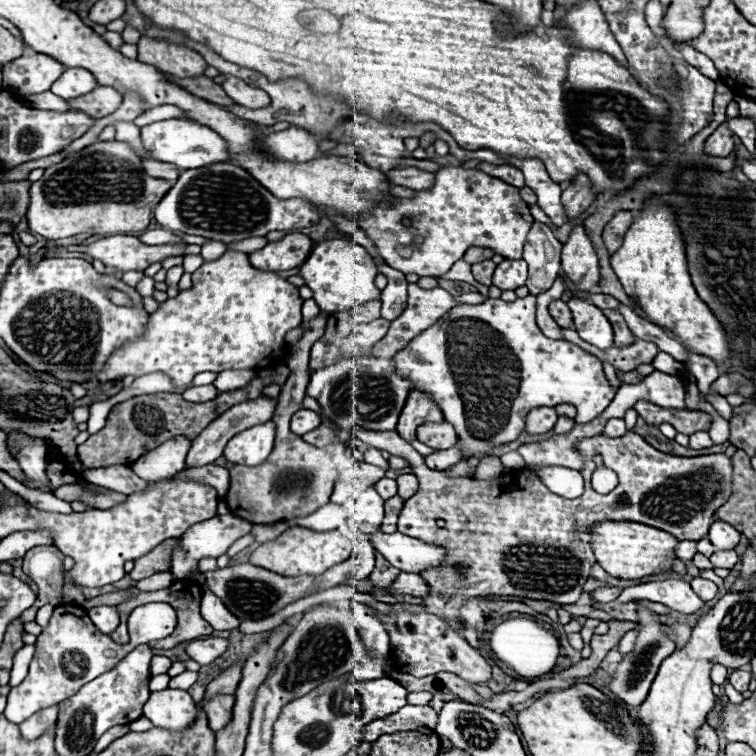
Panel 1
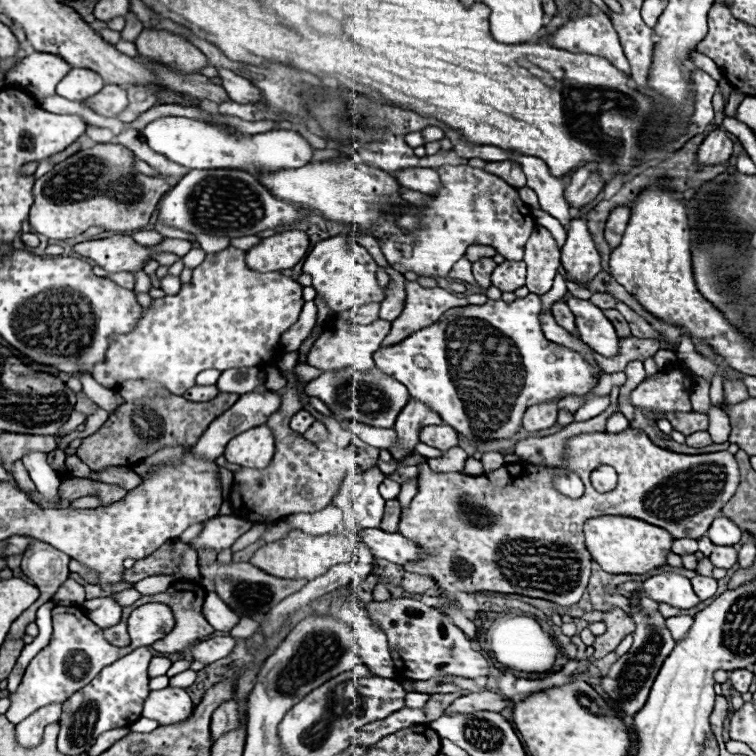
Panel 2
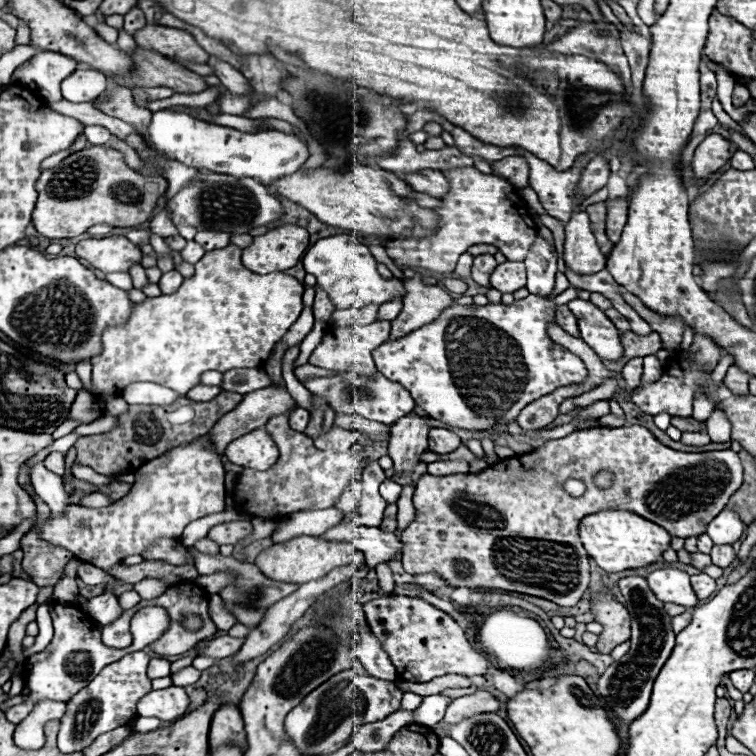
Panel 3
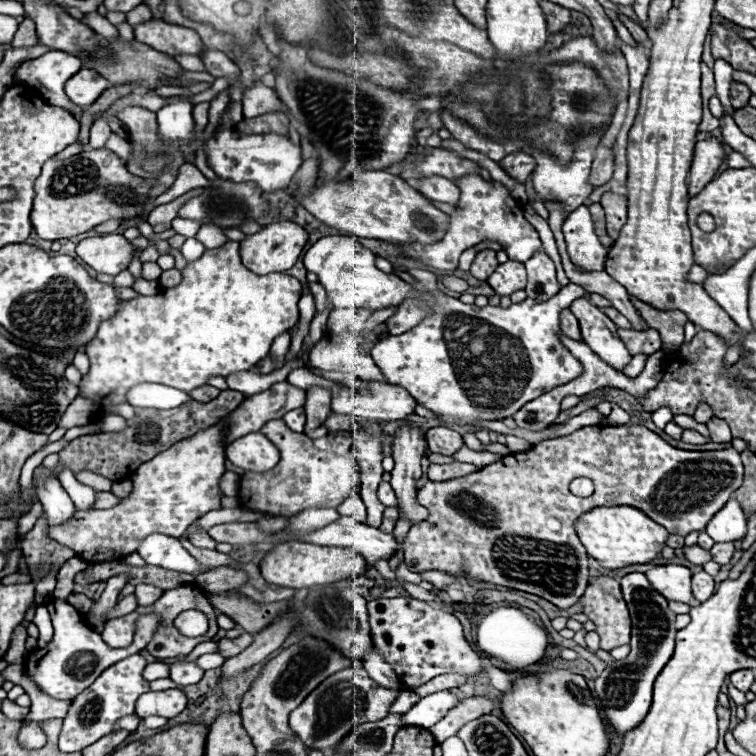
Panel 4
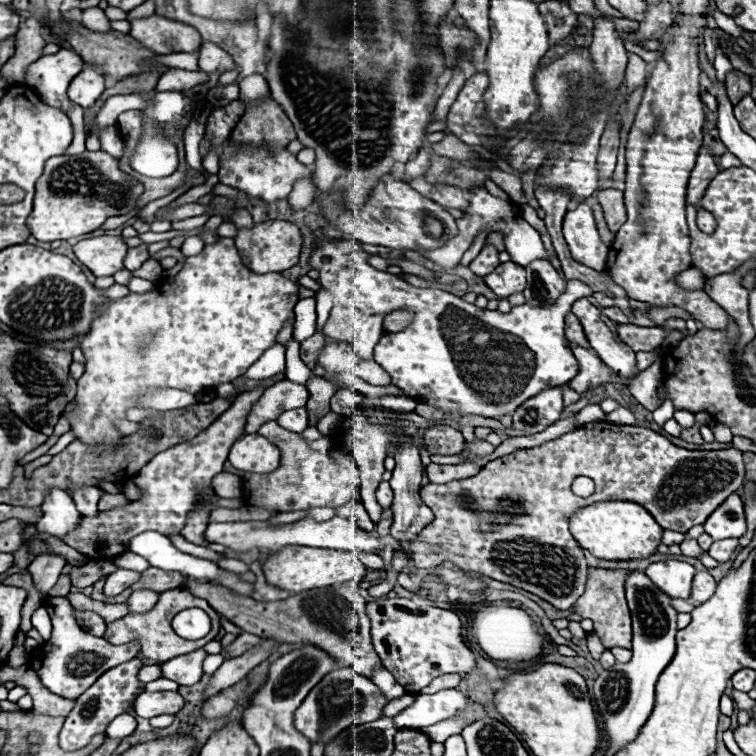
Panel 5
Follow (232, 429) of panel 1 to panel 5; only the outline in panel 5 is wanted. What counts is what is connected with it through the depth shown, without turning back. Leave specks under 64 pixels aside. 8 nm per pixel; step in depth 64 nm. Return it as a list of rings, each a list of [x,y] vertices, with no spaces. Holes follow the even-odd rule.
[[[282,380],[274,386],[266,388],[262,398],[252,406],[252,412],[248,414],[244,434],[254,434],[264,422],[276,420],[284,410],[302,408],[308,402],[308,390],[306,386],[296,386],[294,382]]]

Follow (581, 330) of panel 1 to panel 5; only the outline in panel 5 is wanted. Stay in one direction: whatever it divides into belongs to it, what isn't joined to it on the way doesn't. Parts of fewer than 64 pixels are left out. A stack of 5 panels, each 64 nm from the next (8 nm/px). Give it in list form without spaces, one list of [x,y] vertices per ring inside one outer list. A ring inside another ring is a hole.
[[[588,298],[576,300],[572,304],[572,312],[582,322],[592,350],[598,352],[598,356],[604,360],[604,364],[626,380],[636,378],[638,376],[636,352],[630,346],[626,346],[624,342],[620,342],[618,334],[614,334],[608,328],[608,324],[602,318],[602,312],[596,306],[592,306],[588,302]]]

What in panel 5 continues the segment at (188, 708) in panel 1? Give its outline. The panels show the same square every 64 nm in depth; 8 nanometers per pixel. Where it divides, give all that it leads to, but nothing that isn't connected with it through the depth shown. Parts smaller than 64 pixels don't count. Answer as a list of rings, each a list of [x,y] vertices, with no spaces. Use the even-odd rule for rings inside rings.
[[[142,692],[134,700],[138,716],[150,720],[160,714],[178,714],[184,706],[184,698],[178,692]]]

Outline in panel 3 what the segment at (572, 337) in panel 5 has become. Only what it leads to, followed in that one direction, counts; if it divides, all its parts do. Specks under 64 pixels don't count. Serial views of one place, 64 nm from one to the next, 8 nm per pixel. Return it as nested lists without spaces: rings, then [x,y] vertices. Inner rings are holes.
[[[558,306],[558,310],[556,310],[556,324],[562,328],[562,330],[566,330],[568,334],[572,334],[572,336],[580,336],[578,334],[578,322],[576,322],[576,318],[574,318],[574,314],[568,310],[568,306]]]

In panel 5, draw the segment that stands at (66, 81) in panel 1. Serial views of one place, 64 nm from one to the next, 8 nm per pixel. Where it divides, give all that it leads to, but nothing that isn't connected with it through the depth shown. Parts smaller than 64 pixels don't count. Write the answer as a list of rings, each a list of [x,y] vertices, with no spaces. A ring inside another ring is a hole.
[[[84,68],[72,82],[68,88],[68,96],[72,102],[80,104],[82,108],[90,108],[100,94],[106,90],[106,80],[102,74],[98,74],[92,68]]]

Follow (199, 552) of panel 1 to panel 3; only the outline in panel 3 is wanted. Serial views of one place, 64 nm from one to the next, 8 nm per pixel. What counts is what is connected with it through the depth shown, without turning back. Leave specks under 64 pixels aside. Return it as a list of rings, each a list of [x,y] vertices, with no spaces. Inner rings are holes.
[[[236,520],[236,522],[224,522],[218,526],[212,526],[212,530],[208,532],[208,538],[222,546],[222,544],[236,544],[250,534],[252,534],[252,524],[244,520]]]

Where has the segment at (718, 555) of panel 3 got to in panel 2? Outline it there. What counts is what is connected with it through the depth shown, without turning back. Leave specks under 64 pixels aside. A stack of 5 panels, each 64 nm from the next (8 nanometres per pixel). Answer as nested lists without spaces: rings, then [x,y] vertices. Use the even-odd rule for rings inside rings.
[[[716,546],[716,550],[710,554],[710,560],[716,568],[732,568],[738,560],[738,552],[732,546]]]

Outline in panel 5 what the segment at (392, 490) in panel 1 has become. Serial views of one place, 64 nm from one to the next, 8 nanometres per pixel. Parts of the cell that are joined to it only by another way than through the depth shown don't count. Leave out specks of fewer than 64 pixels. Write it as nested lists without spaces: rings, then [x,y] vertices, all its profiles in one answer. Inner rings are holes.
[[[380,482],[378,490],[376,490],[376,500],[382,508],[390,508],[392,506],[392,488],[388,482]]]

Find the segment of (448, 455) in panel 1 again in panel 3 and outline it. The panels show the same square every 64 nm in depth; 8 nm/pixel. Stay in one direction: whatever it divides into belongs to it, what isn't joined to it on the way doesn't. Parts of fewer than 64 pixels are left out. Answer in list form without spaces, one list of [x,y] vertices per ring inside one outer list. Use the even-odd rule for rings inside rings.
[[[444,460],[444,462],[430,462],[428,474],[432,476],[450,476],[450,474],[466,474],[470,464],[464,460]]]

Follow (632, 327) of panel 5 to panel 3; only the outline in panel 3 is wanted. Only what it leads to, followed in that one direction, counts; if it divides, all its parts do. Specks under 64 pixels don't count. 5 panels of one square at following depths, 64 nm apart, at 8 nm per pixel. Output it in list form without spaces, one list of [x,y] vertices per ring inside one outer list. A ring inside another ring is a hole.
[[[622,332],[620,340],[622,340],[622,346],[624,346],[624,358],[620,362],[604,362],[610,370],[616,370],[616,372],[620,372],[622,366],[628,360],[632,360],[636,356],[656,354],[662,348],[660,336],[656,332],[650,332],[648,336],[638,336],[638,334],[632,334],[632,332]]]

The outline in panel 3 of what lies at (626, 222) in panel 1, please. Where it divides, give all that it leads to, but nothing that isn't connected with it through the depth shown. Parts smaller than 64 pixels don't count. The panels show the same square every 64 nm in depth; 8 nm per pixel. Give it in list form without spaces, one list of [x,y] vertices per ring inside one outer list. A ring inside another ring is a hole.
[[[608,198],[606,200],[606,210],[608,210],[606,234],[616,244],[620,240],[622,228],[624,228],[626,218],[628,218],[628,200],[626,198]]]

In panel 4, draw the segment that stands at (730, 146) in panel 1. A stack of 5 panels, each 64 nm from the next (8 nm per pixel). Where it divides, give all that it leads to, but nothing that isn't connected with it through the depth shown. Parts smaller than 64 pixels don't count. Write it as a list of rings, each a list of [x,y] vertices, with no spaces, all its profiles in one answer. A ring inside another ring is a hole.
[[[708,138],[696,144],[696,156],[692,160],[690,168],[690,182],[688,182],[688,194],[694,198],[704,190],[704,186],[716,176],[716,170],[724,162],[724,148],[722,142],[716,138]]]

